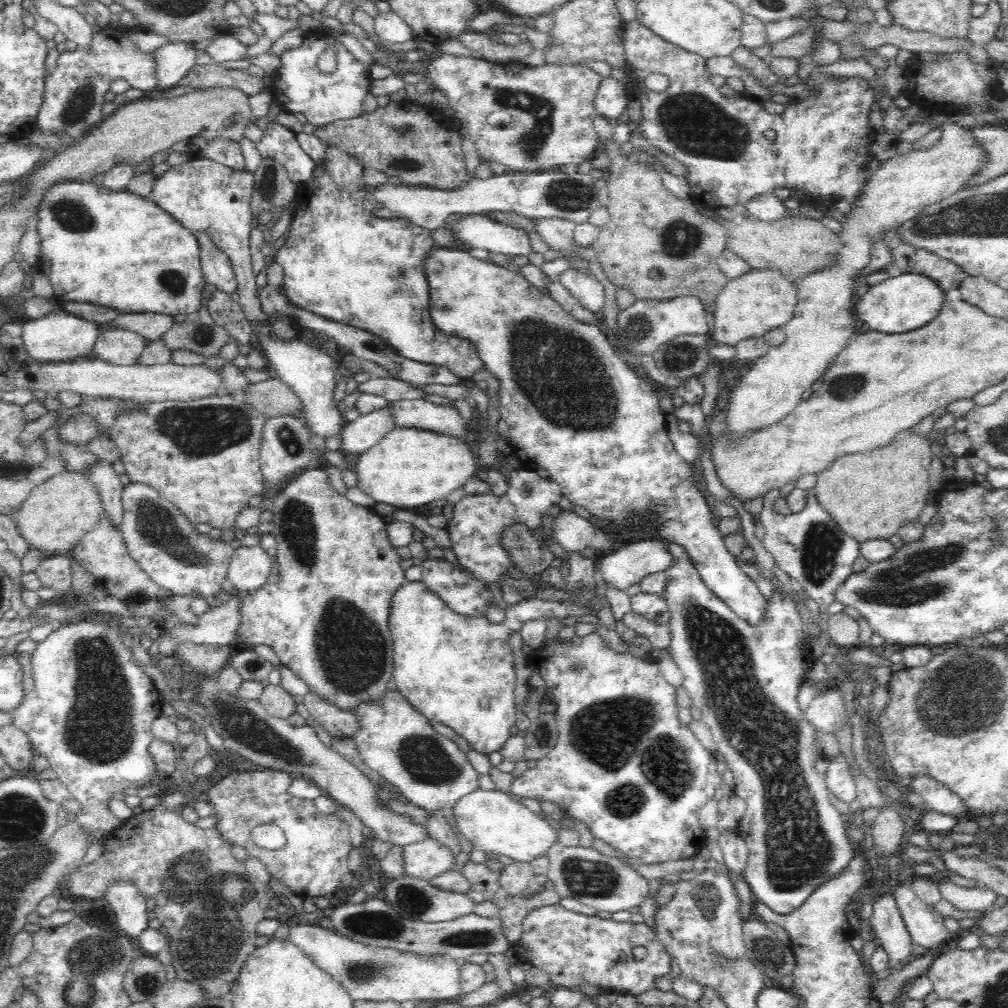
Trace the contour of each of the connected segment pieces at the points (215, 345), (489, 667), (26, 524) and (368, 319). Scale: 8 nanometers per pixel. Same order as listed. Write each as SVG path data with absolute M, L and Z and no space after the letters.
M206 305L186 316L182 324L174 324L161 340L170 351L188 350L205 359L220 356L221 349L231 342L230 334L214 323Z
M422 581L410 582L399 588L391 602L389 631L391 632L393 658L392 676L396 688L406 700L421 712L428 720L444 724L452 728L456 734L466 738L474 751L481 753L498 752L510 737L510 730L516 720L516 704L514 703L514 656L508 643L510 632L518 632L520 626L528 620L547 619L556 616L566 617L597 615L586 612L578 605L573 608L566 603L548 601L540 597L523 598L515 604L508 604L505 609L506 618L500 624L494 624L486 616L465 616L456 613Z
M62 472L34 486L23 500L12 520L20 536L44 555L68 555L72 547L92 528L102 516L102 501L96 487L76 472Z
M328 146L324 162L321 165L317 165L315 168L311 183L308 184L307 188L304 190L300 190L300 194L306 196L306 198L304 198L304 206L306 206L306 208L300 208L300 210L296 212L296 216L292 215L289 237L287 238L284 248L277 254L276 261L278 265L282 267L284 273L283 294L285 294L289 302L296 304L296 306L304 310L313 312L332 323L347 325L376 334L386 339L401 356L415 362L445 367L461 380L471 379L476 372L486 371L484 363L482 363L482 359L480 359L480 353L478 353L478 349L476 349L475 345L473 346L468 340L448 335L440 331L432 321L430 314L430 293L428 292L429 282L427 281L424 268L422 268L428 250L430 250L432 246L435 246L430 236L430 231L416 226L406 219L398 217L392 219L378 218L372 215L369 210L365 210L362 207L362 202L365 199L364 191L362 191L362 186L365 184L364 179L362 179L362 170L364 170L364 168L365 166L362 165L356 157L350 156L347 152L341 151L339 148Z

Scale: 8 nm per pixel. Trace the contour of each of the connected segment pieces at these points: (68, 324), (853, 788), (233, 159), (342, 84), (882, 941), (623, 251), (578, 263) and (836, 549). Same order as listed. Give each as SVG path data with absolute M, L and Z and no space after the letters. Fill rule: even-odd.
M56 310L39 320L26 322L22 329L24 349L32 359L44 363L85 359L96 348L96 342L100 340L100 334L104 330L102 324L85 320L82 316L72 315L64 310Z
M841 752L828 759L824 783L826 788L840 801L849 804L857 800L857 786L852 773L848 769L846 757Z
M197 135L187 140L187 147L190 158L206 157L236 170L243 170L245 168L242 148L234 140L226 138L205 140Z
M318 29L316 32L308 33L301 46L284 51L280 56L281 65L278 67L271 89L275 91L273 100L276 101L286 112L304 114L308 122L316 129L320 129L335 120L344 120L360 114L364 96L369 92L371 81L368 79L365 64L356 59L341 41L331 41L327 35ZM332 46L336 55L336 68L334 71L324 73L318 69L318 58Z
M885 892L885 894L874 898L873 912L867 922L867 926L872 931L873 939L875 940L876 945L878 945L878 947L882 947L882 949L886 950L886 953L890 955L889 966L908 963L907 958L913 950L911 936L906 928L894 895L890 895Z
M614 140L604 145L611 165L605 182L609 190L607 209L609 221L599 226L599 235L590 244L602 271L615 287L629 290L637 300L667 301L677 296L697 296L705 312L715 310L715 300L728 282L717 265L720 252L726 246L727 238L722 223L716 223L708 212L695 205L692 199L679 199L664 185L658 172L646 162L640 165L630 163L620 152L620 145Z
M560 218L532 219L532 223L534 223L534 230L540 234L548 249L554 250L557 256L568 259L570 269L593 276L589 260L581 256L577 250L580 246L576 244L573 237L576 223Z
M772 488L763 497L763 508L760 512L760 524L763 524L765 535L763 538L764 548L772 554L774 567L785 572L790 578L794 578L800 586L805 588L805 592L812 600L815 600L820 610L827 609L830 602L834 602L834 592L836 586L853 572L853 564L861 557L860 543L842 532L836 521L826 512L826 509L816 498L813 489L804 490L806 493L806 504L800 513L788 515L778 515L771 509L773 502L777 498L785 497L780 489Z

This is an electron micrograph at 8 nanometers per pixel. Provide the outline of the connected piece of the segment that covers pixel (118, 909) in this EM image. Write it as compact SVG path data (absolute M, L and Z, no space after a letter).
M114 884L105 892L104 900L117 916L118 928L124 934L140 936L148 926L148 908L146 899L132 884Z

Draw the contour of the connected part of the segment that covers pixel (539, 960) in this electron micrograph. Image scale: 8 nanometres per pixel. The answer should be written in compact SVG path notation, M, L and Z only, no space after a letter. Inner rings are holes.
M560 903L537 908L526 915L522 921L521 937L518 942L511 945L519 964L530 963L533 967L544 970L548 974L549 982L560 988L575 989L584 983L596 986L600 990L616 993L630 993L635 997L654 990L656 980L668 976L671 970L672 958L665 949L656 941L652 929L646 923L617 922L613 919L602 919L595 916L587 916L564 909ZM636 946L644 946L648 949L648 956L644 960L634 960L632 950Z

